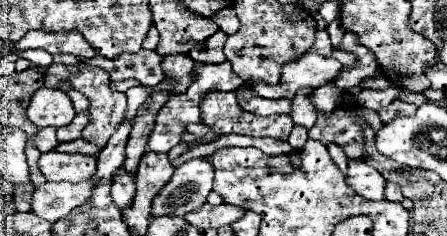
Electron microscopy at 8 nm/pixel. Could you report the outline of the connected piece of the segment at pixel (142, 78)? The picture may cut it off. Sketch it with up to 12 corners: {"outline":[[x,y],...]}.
{"outline":[[156,51],[96,55],[88,65],[106,69],[112,81],[132,77],[154,87],[164,77]]}

